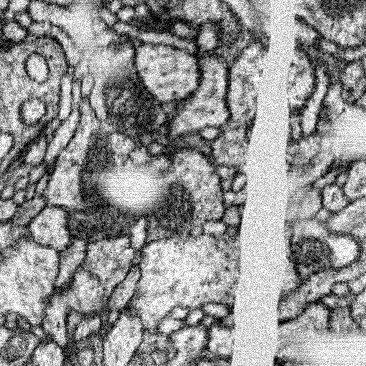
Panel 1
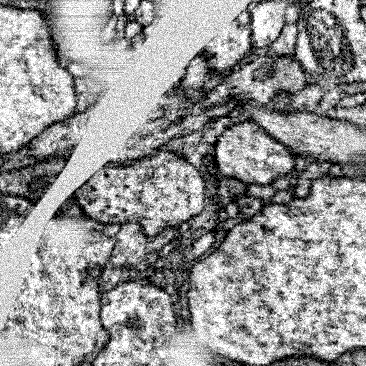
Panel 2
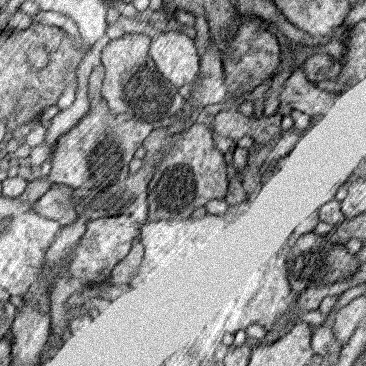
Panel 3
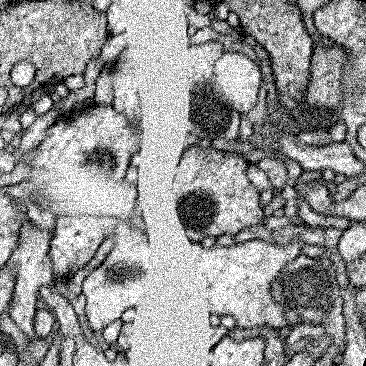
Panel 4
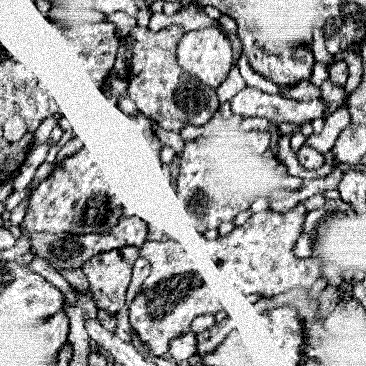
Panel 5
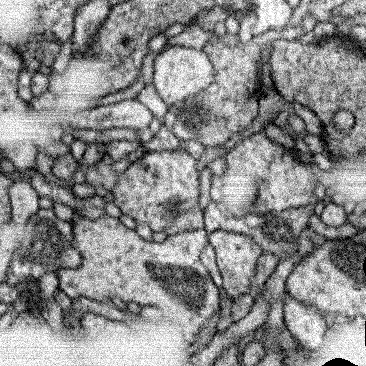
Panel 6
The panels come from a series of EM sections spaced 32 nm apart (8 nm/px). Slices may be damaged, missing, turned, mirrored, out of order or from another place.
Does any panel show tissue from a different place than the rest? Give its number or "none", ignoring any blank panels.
2

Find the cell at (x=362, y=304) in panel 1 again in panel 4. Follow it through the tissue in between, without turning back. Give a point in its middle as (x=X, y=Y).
(x=316, y=350)

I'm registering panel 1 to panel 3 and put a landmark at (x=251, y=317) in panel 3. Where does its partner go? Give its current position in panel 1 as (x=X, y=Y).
(x=212, y=295)

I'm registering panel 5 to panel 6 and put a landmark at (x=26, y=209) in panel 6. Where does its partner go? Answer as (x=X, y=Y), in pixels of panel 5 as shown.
(x=352, y=198)

